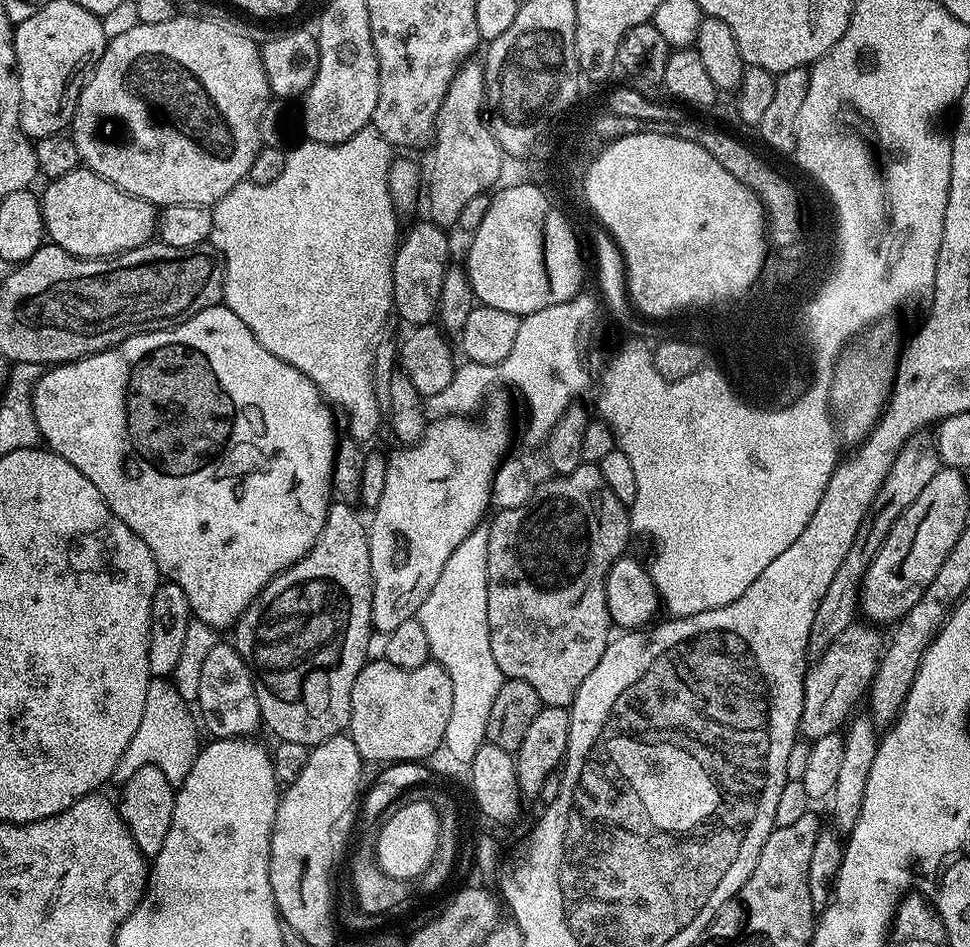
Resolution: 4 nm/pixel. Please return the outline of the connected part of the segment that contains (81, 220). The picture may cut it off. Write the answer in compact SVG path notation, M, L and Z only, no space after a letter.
M81 166L70 174L62 174L62 178L47 181L43 186L40 209L47 239L72 256L86 260L116 256L149 243L157 235L157 205L126 194L88 168Z

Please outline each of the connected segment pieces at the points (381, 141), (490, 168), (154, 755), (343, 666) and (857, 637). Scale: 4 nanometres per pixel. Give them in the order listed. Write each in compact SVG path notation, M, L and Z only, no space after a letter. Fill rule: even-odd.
M371 126L358 130L354 138L341 144L319 144L310 139L305 139L303 143L285 155L282 174L278 174L274 182L265 184L241 182L221 200L216 201L212 208L210 244L224 265L223 303L227 304L230 310L234 310L234 314L238 314L242 322L246 322L250 334L254 334L256 341L266 350L270 350L274 358L292 364L299 372L306 374L306 378L310 378L310 382L333 409L341 408L344 411L344 416L348 419L347 435L351 439L367 442L376 428L376 423L382 420L382 400L381 397L380 400L376 397L376 384L372 381L372 359L376 356L375 350L372 349L372 340L379 338L388 315L391 317L394 312L392 258L396 254L398 243L398 231L396 232L398 209L388 192L388 170L394 161L394 149L386 142L386 138L382 138L382 134L378 134L378 130Z
M472 58L467 62L460 65L457 68L454 78L450 82L450 86L446 90L446 98L442 98L442 106L438 110L438 118L436 119L436 139L430 149L430 155L432 155L432 165L428 168L428 176L426 172L426 188L428 184L428 212L427 215L430 217L433 224L437 224L439 228L448 230L452 227L459 225L460 215L462 214L462 206L466 206L466 202L470 202L470 198L475 196L485 195L489 190L487 188L495 189L497 187L496 179L500 176L500 159L502 159L502 153L500 151L500 144L494 138L492 128L488 125L486 119L486 113L484 107L484 65L479 59Z
M149 679L146 706L142 709L142 722L139 723L134 738L130 738L130 746L126 746L126 754L122 754L111 783L122 786L128 781L130 774L134 774L134 770L153 764L158 766L158 770L162 770L162 774L166 774L166 782L174 786L180 785L186 774L190 774L190 766L194 766L194 758L200 753L200 734L202 735L202 732L193 709L183 700L181 694L178 694L171 679Z
M333 502L328 505L326 522L322 526L322 534L318 534L316 544L304 555L294 566L290 566L284 572L277 574L261 592L256 595L254 602L240 615L234 625L236 639L234 645L240 652L245 665L248 668L249 676L253 680L254 694L257 695L258 710L263 727L269 728L280 740L288 744L308 744L315 746L326 742L332 736L341 735L347 729L352 713L350 694L354 686L354 678L364 669L369 659L368 639L374 636L372 626L372 571L370 570L370 550L368 549L368 529L365 521L360 521L357 509L350 504Z
M853 622L830 642L820 656L815 657L813 664L816 665L807 669L798 731L805 741L813 742L837 731L845 723L844 718L859 696L861 699L871 685L872 676L882 655L882 636L880 640L875 631L879 632L871 623Z

